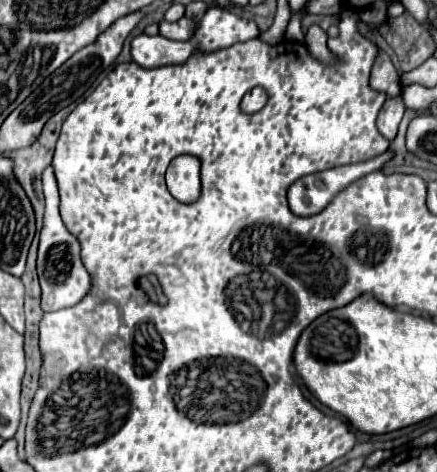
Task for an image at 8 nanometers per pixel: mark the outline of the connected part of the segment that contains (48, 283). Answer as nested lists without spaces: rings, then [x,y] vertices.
[[[48,165],[42,173],[42,189],[44,189],[44,223],[40,233],[40,249],[38,249],[38,275],[42,285],[42,309],[58,311],[64,307],[72,307],[90,289],[90,275],[80,257],[80,241],[64,227],[58,213],[58,185],[54,177],[54,167]]]

